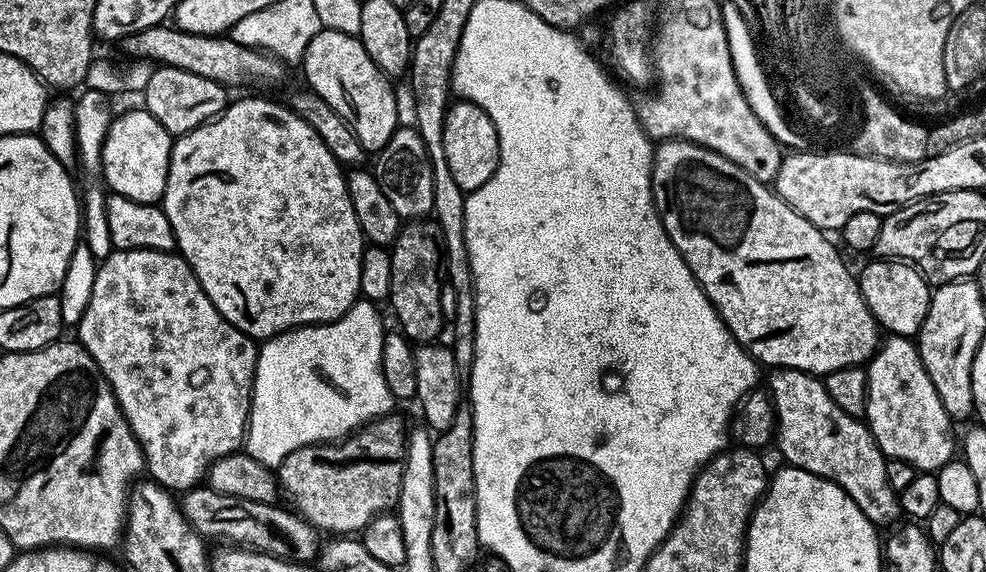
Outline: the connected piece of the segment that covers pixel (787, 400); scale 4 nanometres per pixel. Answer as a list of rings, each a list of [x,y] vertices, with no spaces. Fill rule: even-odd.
[[[778,368],[771,373],[773,376],[766,383],[767,391],[772,393],[774,410],[776,411],[775,447],[780,447],[784,455],[783,463],[793,468],[801,468],[810,474],[818,474],[830,482],[838,485],[848,497],[870,518],[870,522],[877,526],[892,526],[901,519],[900,497],[891,488],[890,479],[886,474],[887,459],[884,452],[876,445],[872,431],[868,429],[863,419],[846,414],[834,398],[826,390],[823,379],[811,372],[803,372],[797,368]]]

